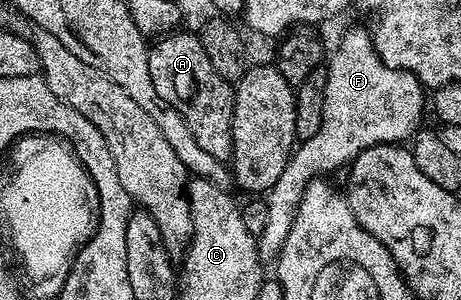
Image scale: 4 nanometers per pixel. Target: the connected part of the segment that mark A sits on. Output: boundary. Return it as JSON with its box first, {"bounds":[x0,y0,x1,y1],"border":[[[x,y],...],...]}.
{"bounds":[149,31,234,162],"border":[[[174,31],[156,38],[149,46],[149,62],[151,63],[151,79],[155,83],[155,91],[159,91],[159,99],[171,103],[175,111],[181,113],[182,119],[191,127],[191,135],[207,155],[215,155],[215,159],[228,162],[233,155],[233,94],[234,86],[220,77],[219,72],[211,65],[207,52],[203,49],[196,32],[181,33]]]}

